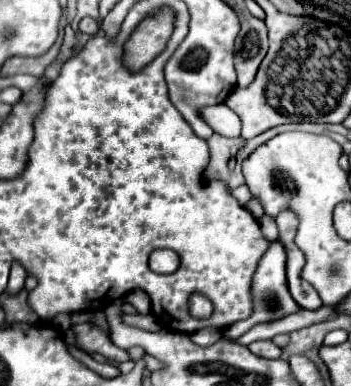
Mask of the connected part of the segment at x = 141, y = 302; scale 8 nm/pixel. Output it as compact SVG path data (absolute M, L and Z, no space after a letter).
M134 289L129 292L126 297L124 297L124 301L131 303L139 313L151 312L151 301L149 301L149 296L140 289Z

